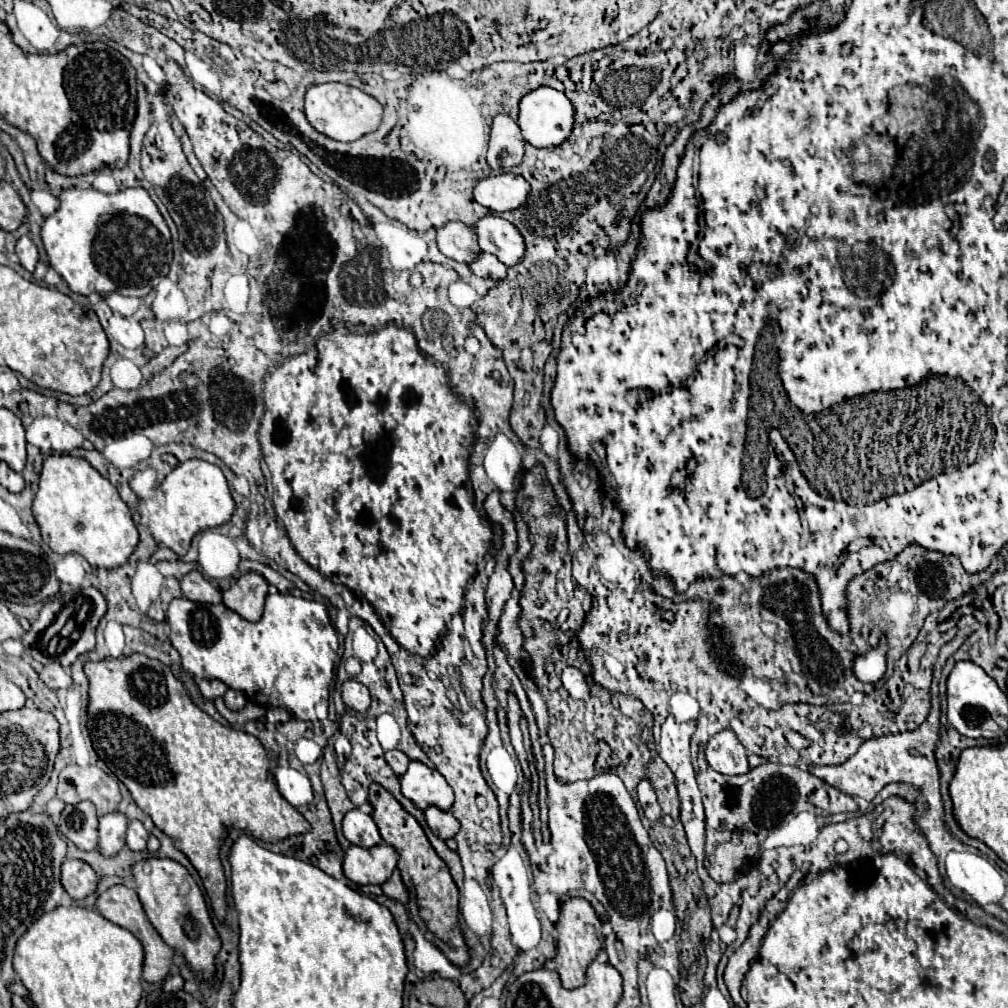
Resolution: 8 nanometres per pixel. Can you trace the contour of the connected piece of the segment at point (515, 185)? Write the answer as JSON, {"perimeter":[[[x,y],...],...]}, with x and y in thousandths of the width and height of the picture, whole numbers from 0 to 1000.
{"perimeter":[[[508,171],[484,175],[470,185],[470,198],[488,210],[502,210],[514,206],[518,198],[522,198],[522,190],[526,185],[518,175]]]}

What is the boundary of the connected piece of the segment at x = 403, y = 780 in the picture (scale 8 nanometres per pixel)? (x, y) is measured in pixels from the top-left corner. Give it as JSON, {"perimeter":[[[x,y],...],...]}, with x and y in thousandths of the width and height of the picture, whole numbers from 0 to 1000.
{"perimeter":[[[407,756],[403,768],[397,770],[397,780],[399,788],[417,804],[433,800],[435,804],[444,806],[450,798],[450,786],[440,770],[419,756]]]}

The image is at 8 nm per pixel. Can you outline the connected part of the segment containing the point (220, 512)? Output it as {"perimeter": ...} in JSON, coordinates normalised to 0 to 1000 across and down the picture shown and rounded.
{"perimeter":[[[187,456],[177,460],[161,476],[161,480],[155,482],[151,494],[137,498],[137,508],[157,540],[163,540],[177,552],[183,552],[194,528],[224,520],[230,514],[232,496],[226,478],[216,462],[202,456]]]}

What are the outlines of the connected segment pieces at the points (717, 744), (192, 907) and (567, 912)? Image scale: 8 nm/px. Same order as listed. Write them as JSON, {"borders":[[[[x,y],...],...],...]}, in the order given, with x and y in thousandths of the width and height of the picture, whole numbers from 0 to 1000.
{"borders":[[[[718,724],[704,732],[700,738],[700,754],[710,766],[716,766],[720,770],[734,770],[744,764],[740,744],[724,724]]],[[[147,851],[131,859],[131,867],[137,877],[137,889],[147,901],[147,913],[157,923],[161,933],[177,942],[192,966],[198,966],[204,974],[208,974],[214,966],[212,952],[218,944],[218,929],[210,919],[202,889],[194,879],[192,871],[187,867],[183,859],[167,851]]],[[[563,891],[558,899],[556,899],[556,911],[552,915],[552,923],[554,923],[554,940],[552,940],[552,964],[556,966],[558,978],[560,980],[573,980],[581,974],[579,964],[581,958],[591,950],[591,946],[597,940],[597,929],[595,929],[595,921],[597,915],[591,909],[589,901],[585,899],[583,893],[579,891]]]]}

